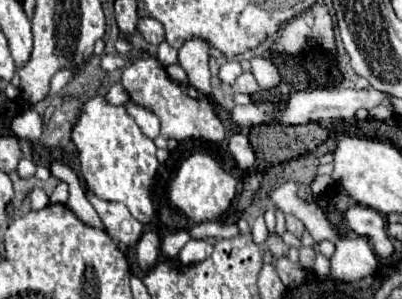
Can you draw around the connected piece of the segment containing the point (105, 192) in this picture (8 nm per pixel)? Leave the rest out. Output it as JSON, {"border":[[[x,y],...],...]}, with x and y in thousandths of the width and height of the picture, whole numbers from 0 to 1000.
{"border":[[[226,321],[201,355],[201,388],[177,435],[177,475],[197,502],[197,555],[216,622],[251,669],[311,682],[351,749],[366,749],[386,709],[371,635],[396,548],[386,482],[351,448],[336,401],[316,381],[316,361],[276,355],[261,321]]]}

